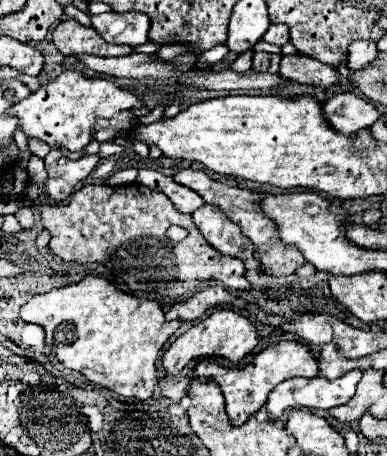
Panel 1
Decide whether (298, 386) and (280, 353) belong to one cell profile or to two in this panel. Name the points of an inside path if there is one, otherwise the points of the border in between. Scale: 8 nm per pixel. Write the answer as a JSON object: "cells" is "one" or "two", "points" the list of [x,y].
{"cells":"two","points":[[265,406],[272,389],[282,381],[292,377],[312,378],[320,375]]}

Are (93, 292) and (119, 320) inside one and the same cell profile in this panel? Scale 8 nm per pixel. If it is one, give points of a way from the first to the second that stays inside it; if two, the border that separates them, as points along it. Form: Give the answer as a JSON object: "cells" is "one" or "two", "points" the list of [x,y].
{"cells":"one","points":[[106,311]]}

